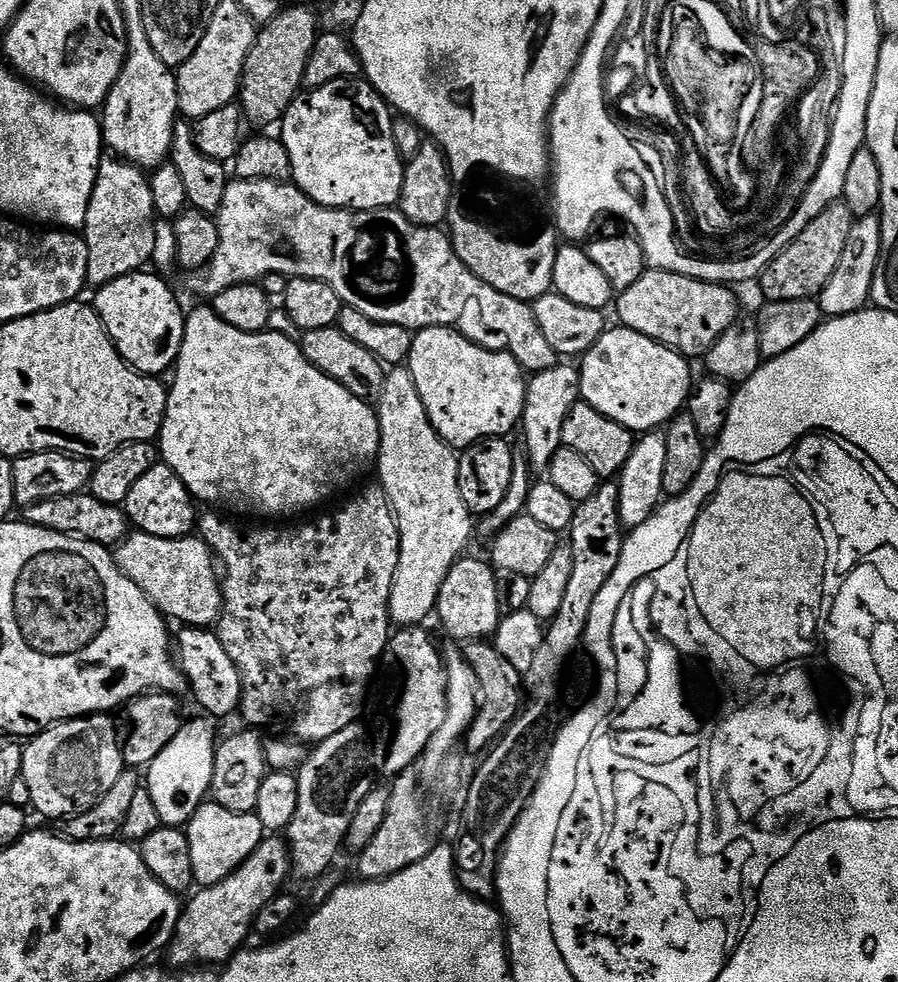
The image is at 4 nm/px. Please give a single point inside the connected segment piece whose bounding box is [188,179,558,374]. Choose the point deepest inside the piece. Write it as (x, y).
(411, 276)

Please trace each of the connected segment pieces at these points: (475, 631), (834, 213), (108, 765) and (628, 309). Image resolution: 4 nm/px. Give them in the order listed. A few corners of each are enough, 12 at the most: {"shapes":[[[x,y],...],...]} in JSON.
{"shapes":[[[461,558],[435,615],[461,642],[495,637],[497,569]],[[833,202],[758,277],[765,301],[819,297],[849,251]],[[108,714],[23,745],[32,808],[89,812],[126,770]],[[648,270],[623,327],[703,357],[738,319],[731,287]]]}

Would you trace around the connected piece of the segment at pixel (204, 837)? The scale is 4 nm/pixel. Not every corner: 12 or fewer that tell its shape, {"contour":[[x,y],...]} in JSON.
{"contour":[[201,804],[186,825],[194,878],[225,880],[266,836],[255,814]]}

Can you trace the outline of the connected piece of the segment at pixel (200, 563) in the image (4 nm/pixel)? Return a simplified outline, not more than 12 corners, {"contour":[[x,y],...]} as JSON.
{"contour":[[129,531],[120,571],[169,621],[211,629],[222,576],[195,535]]}

